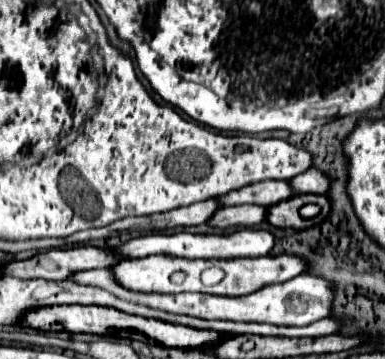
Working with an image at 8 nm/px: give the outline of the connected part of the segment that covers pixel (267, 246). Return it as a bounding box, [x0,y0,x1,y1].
[117,230,275,258]

